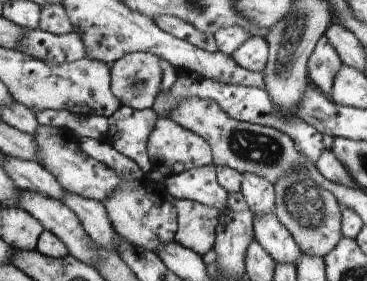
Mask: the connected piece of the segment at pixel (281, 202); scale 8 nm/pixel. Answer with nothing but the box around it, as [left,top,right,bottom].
[274,167,344,259]

